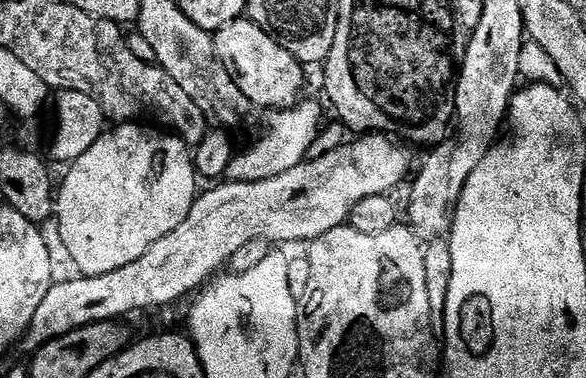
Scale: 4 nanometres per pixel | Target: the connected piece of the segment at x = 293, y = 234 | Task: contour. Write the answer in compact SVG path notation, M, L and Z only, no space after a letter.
M364 133L353 139L356 139L353 143L345 141L333 152L326 153L317 160L299 163L286 173L269 179L260 179L257 183L224 181L219 185L209 186L212 188L205 195L204 192L197 194L190 213L181 221L178 229L154 241L154 245L150 245L146 253L138 257L138 261L114 273L75 277L76 279L68 279L65 283L53 282L46 297L42 297L42 305L34 309L34 317L28 330L19 340L21 349L28 351L27 353L35 353L50 341L71 331L77 331L80 327L88 327L91 323L120 321L125 318L123 315L128 315L131 311L144 311L147 307L164 307L167 303L178 302L183 295L191 296L199 292L221 270L219 267L222 265L224 267L242 245L253 241L254 238L266 238L273 245L300 242L303 244L305 241L322 237L322 233L330 229L345 226L349 222L354 205L358 205L362 197L395 192L395 187L404 178L405 180L409 178L408 166L412 163L412 155L407 151L409 148L383 133Z

